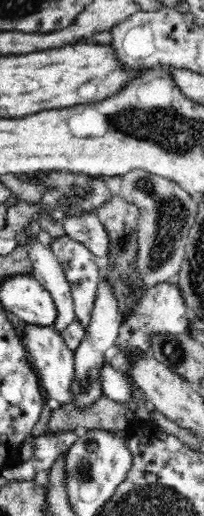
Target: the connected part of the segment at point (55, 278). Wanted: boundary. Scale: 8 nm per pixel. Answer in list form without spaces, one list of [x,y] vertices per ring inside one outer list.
[[[20,230],[16,234],[16,244],[26,245],[33,266],[31,275],[54,298],[55,308],[58,309],[58,319],[55,320],[53,328],[62,333],[64,327],[76,318],[72,290],[63,267],[56,260],[55,254],[51,253],[51,248],[43,246],[26,230]]]

